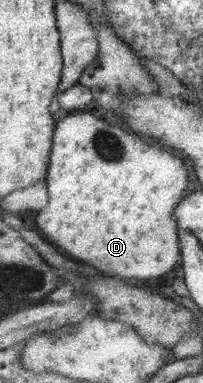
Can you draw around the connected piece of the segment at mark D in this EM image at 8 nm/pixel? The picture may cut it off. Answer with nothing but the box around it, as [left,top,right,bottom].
[35,111,187,284]

